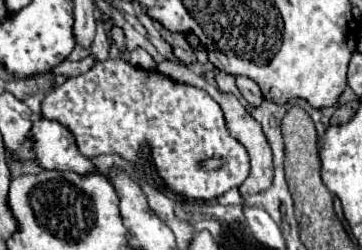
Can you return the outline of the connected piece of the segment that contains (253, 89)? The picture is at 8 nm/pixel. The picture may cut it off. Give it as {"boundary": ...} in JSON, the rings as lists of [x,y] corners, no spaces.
{"boundary":[[[237,75],[237,77],[235,77],[235,83],[237,83],[237,89],[241,91],[241,95],[243,95],[251,105],[261,105],[263,97],[261,97],[259,85],[257,85],[253,79],[243,77],[243,75]]]}

